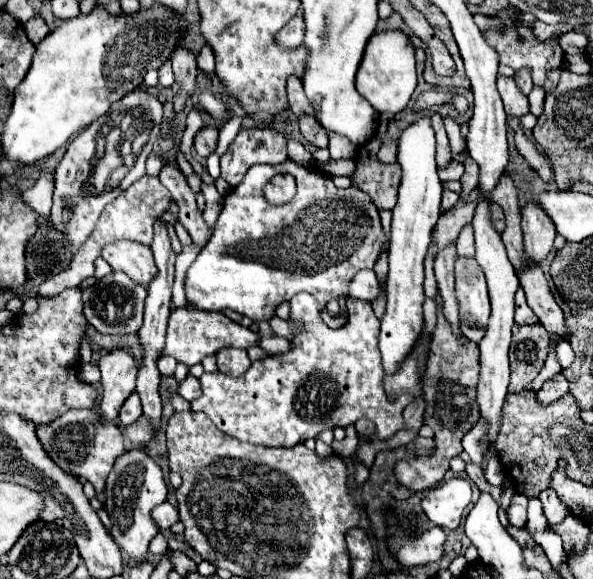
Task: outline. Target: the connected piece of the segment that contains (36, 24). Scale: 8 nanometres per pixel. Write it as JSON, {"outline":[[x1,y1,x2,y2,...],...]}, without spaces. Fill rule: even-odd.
{"outline":[[32,17,28,23,24,23,24,29,26,29,28,39,30,39,34,45,38,45,38,43,50,33,48,25,46,25,40,17]]}

